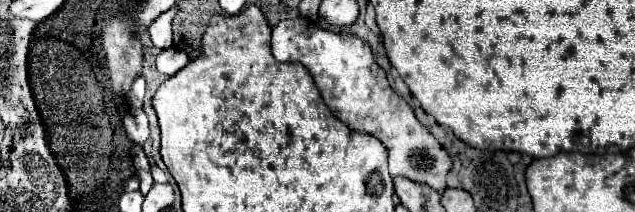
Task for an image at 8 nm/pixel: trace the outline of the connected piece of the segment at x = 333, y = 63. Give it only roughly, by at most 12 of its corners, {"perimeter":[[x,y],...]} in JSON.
{"perimeter":[[299,16],[279,62],[311,72],[351,130],[383,142],[393,178],[447,188],[451,156],[391,90],[371,46]]}

